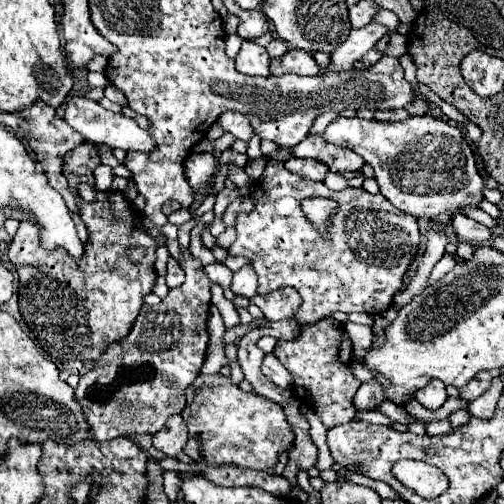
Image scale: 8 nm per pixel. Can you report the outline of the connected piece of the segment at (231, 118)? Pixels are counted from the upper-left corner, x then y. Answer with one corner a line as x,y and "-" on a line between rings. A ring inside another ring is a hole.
223,111
219,117
217,117
217,125
229,133
233,133
237,139
243,139
243,141
249,141
251,135
253,135
253,129
249,125
249,119
243,117
241,113
237,111

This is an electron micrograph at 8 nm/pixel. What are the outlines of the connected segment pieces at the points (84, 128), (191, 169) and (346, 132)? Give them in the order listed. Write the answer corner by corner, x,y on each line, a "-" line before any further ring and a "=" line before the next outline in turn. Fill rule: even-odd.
71,97
67,101
65,121
91,143
103,143
103,145
109,145
111,149
119,147
125,151
149,151
149,149
153,149
153,139
133,119
129,119
121,113
107,111
97,101
91,101
87,97
=
191,153
185,161
185,177
193,191
207,189
215,171
217,163
213,153
=
337,117
329,123
323,139
353,149
375,171
379,191
397,209
445,225
465,205
479,205
483,179
477,171
473,151
457,127
433,117
409,117
403,123
365,121
359,117

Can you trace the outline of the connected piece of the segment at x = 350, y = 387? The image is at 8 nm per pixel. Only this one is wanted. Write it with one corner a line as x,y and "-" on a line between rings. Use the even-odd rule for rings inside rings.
325,317
313,325
303,327
299,339
295,341
277,341
273,353
291,373
295,381
295,395
315,411
315,415
323,421
327,429
347,423
355,417
353,397
361,383
349,367
353,357
353,343
349,343
349,333
345,331
345,327
339,325
333,317
-
343,347
345,363
341,359

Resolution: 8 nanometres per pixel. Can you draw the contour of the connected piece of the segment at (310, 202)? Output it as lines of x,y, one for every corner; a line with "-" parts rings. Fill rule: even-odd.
311,197
303,201
303,211
309,217
311,223
315,223
317,227
321,227
325,231
325,221
329,219
329,215
335,211
335,201
331,199
323,199
323,197

